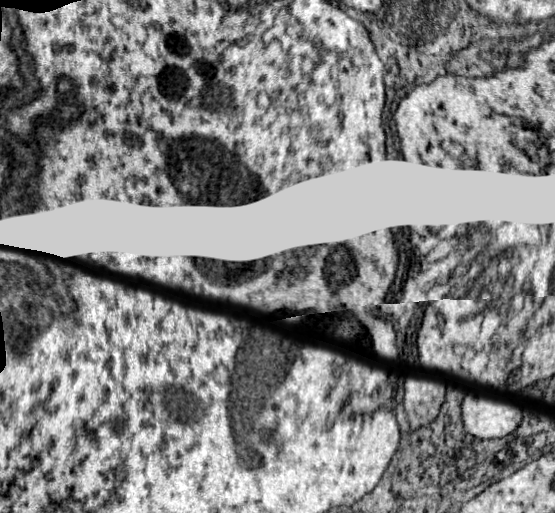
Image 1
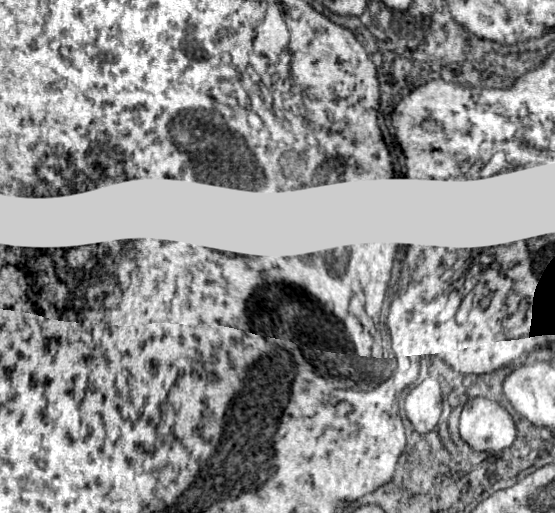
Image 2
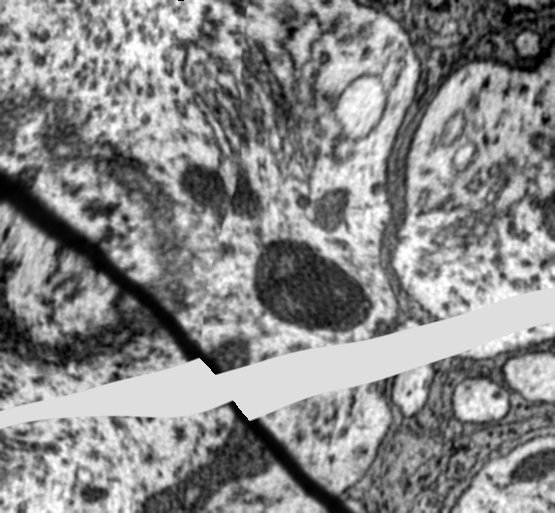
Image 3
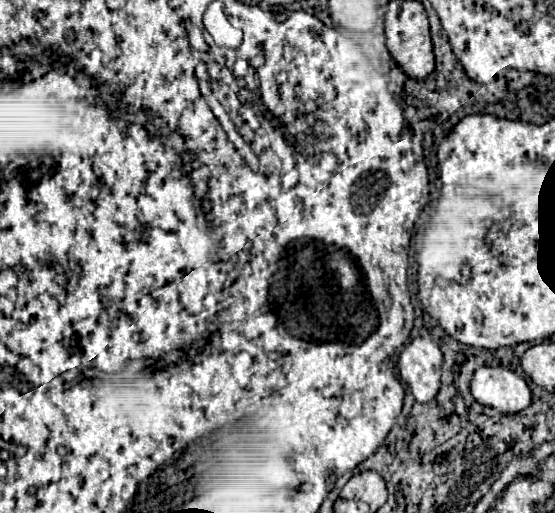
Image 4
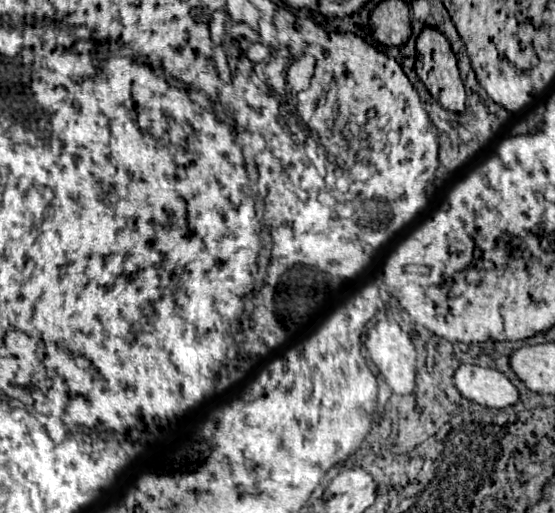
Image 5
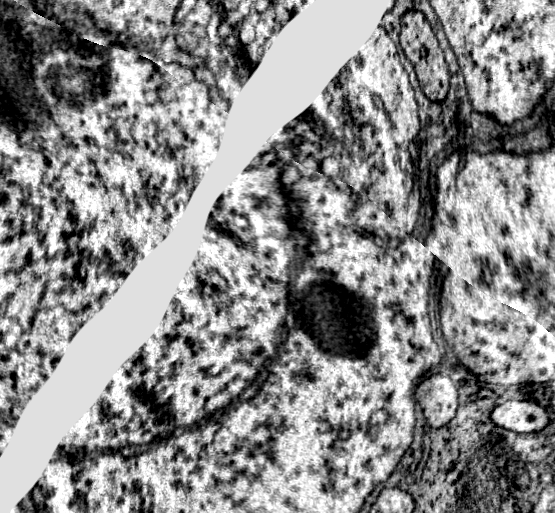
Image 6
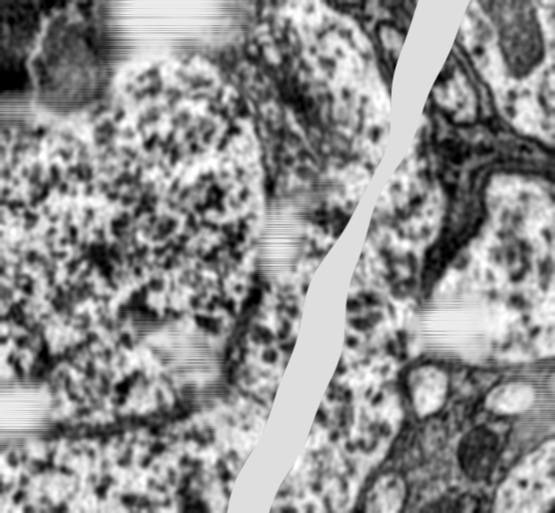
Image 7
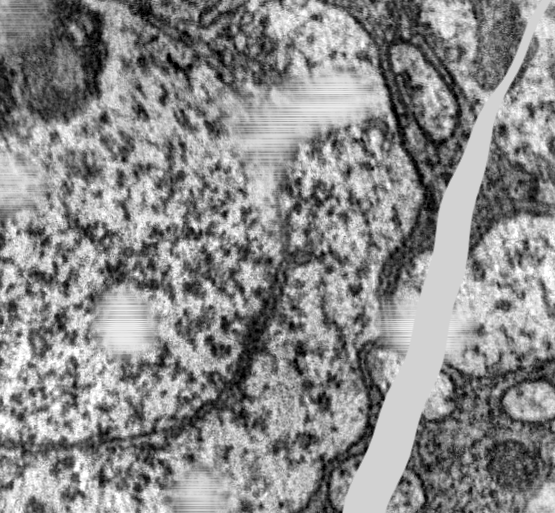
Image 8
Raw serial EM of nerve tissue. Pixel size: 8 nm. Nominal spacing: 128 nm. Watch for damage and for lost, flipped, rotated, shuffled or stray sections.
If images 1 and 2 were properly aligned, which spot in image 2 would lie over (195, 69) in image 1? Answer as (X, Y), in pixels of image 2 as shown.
(192, 52)

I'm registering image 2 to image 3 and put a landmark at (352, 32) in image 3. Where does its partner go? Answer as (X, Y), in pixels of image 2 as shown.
(306, 31)

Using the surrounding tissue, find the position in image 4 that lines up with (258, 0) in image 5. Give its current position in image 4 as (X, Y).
(228, 5)

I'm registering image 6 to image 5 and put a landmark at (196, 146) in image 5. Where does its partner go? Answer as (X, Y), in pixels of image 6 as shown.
(175, 140)

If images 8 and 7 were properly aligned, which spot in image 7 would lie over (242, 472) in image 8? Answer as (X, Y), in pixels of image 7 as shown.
(288, 488)

